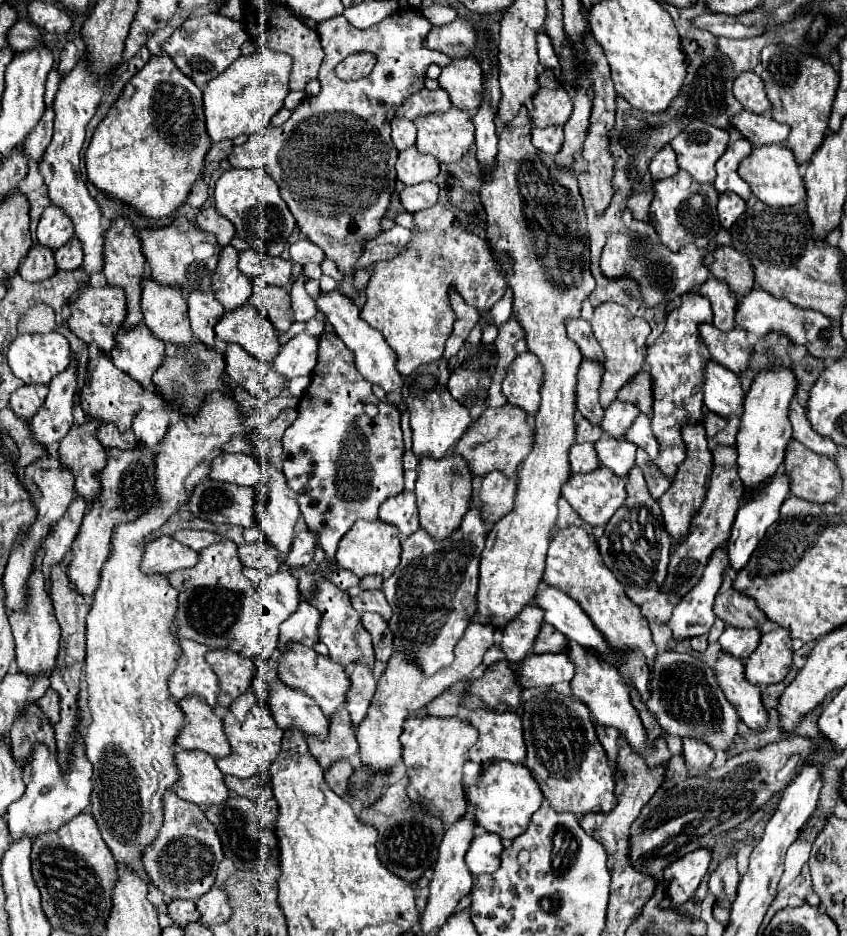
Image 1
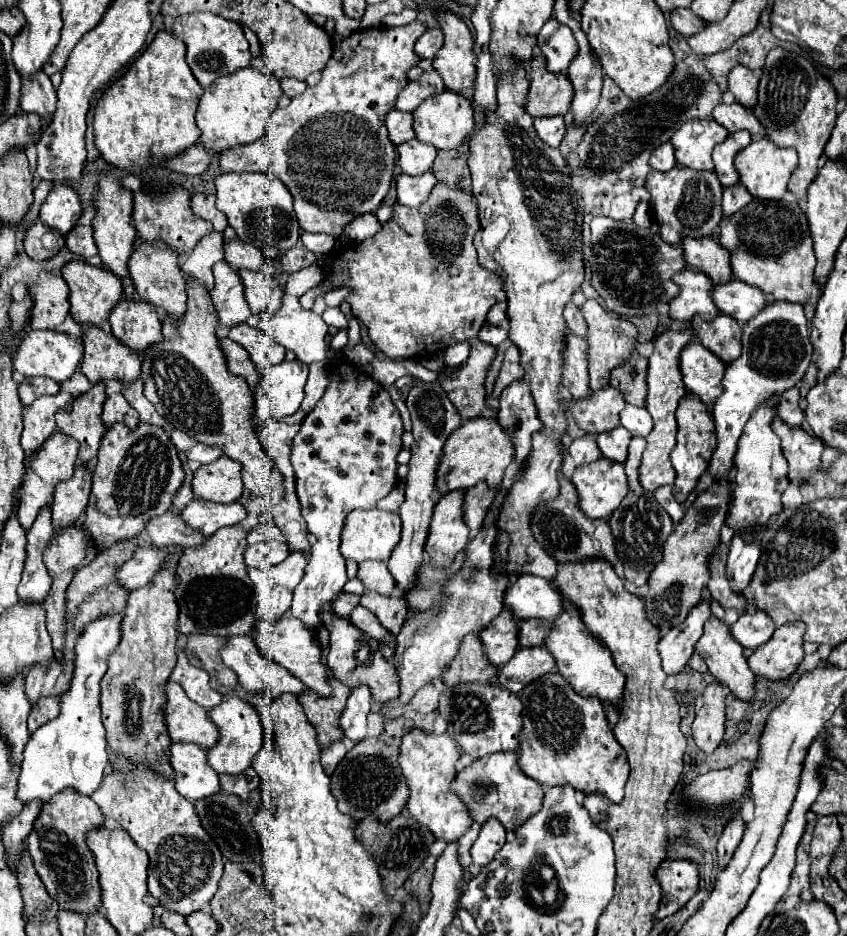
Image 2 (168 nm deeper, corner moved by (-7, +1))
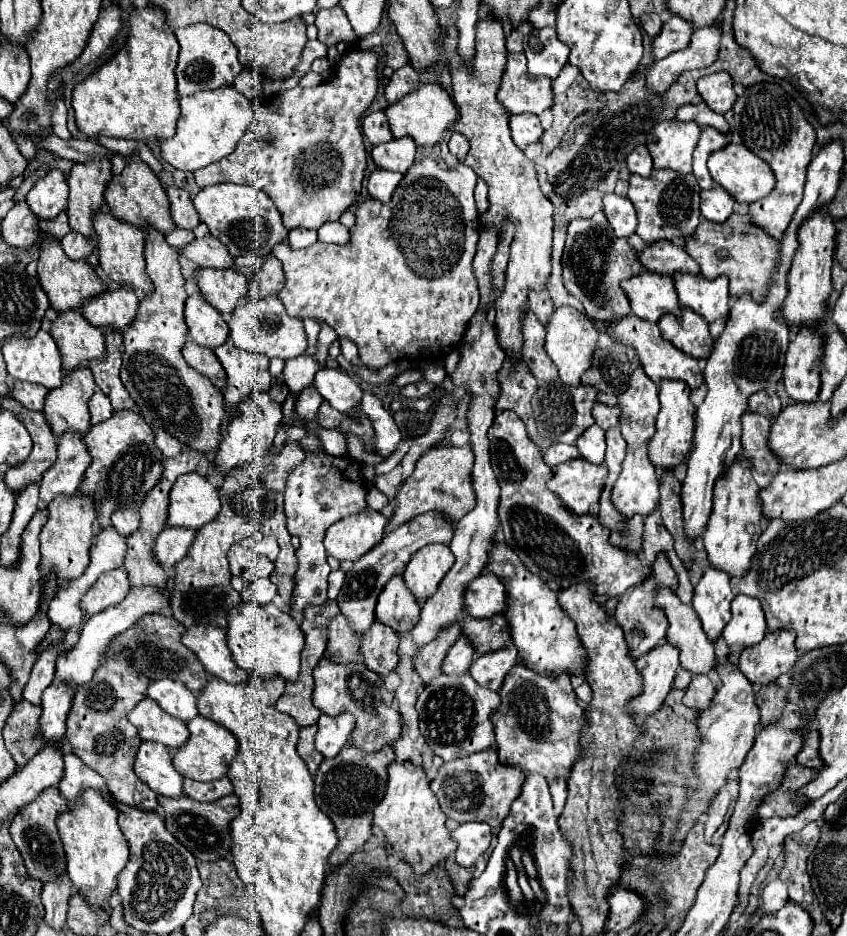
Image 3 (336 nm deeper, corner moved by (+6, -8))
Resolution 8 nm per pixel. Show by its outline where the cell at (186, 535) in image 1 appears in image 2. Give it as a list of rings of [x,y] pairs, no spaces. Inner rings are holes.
[[[166,512],[164,516],[156,516],[156,520],[150,520],[144,534],[156,546],[178,544],[182,548],[198,548],[208,540],[208,536],[204,536],[200,530],[194,532],[182,520],[182,516],[174,512]]]

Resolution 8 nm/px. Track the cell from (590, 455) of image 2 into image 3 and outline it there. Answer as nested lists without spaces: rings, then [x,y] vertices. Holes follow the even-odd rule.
[[[553,443],[545,453],[543,453],[543,459],[549,467],[555,467],[563,461],[571,461],[579,457],[579,451],[575,449],[575,445],[567,445],[567,443]]]

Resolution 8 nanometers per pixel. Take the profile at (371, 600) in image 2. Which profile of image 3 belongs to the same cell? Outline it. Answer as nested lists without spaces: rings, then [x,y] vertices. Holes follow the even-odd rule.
[[[375,621],[367,631],[367,637],[363,637],[361,641],[363,665],[381,677],[389,675],[399,663],[397,643],[399,643],[399,637],[395,635],[395,631]]]

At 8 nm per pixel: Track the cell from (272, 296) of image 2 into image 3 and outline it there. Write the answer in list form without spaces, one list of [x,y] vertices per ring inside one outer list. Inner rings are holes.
[[[195,269],[195,285],[203,299],[229,319],[237,301],[247,295],[247,277],[235,269]]]

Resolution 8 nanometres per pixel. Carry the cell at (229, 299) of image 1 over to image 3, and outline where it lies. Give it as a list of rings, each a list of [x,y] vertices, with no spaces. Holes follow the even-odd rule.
[[[197,293],[185,301],[185,321],[191,339],[201,347],[215,349],[229,337],[229,327],[223,315],[217,309],[209,307],[207,301],[203,301],[203,297],[199,297]]]

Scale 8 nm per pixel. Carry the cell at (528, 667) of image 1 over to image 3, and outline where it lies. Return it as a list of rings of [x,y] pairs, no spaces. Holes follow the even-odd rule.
[[[507,645],[503,649],[495,649],[491,653],[477,657],[469,667],[469,675],[479,685],[491,691],[499,691],[505,675],[513,665],[517,665],[517,649],[513,645]]]

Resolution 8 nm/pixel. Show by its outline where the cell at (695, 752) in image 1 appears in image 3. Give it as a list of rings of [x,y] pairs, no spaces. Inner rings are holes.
[[[693,675],[689,687],[685,689],[683,703],[687,707],[693,707],[693,709],[701,711],[701,709],[705,709],[709,705],[713,695],[715,695],[715,687],[713,687],[711,679],[705,677],[705,675]]]

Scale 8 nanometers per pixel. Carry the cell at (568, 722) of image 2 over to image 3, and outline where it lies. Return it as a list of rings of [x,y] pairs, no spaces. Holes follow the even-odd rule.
[[[515,665],[511,673],[507,673],[499,695],[501,705],[491,715],[499,761],[519,765],[527,773],[541,773],[549,783],[557,777],[569,777],[571,765],[581,753],[579,733],[585,723],[583,707],[577,705],[569,675],[549,677],[533,673],[525,665]]]

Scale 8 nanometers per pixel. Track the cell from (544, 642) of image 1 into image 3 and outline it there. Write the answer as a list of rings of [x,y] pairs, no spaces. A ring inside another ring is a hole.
[[[503,615],[489,617],[489,619],[473,619],[465,617],[463,621],[463,635],[471,641],[477,655],[501,649],[509,645],[509,625]]]

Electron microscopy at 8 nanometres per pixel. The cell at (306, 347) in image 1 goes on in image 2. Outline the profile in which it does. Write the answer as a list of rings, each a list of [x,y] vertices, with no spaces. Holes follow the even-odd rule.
[[[284,360],[268,368],[262,376],[260,388],[254,396],[254,424],[262,428],[268,422],[276,422],[300,408],[304,398],[304,384],[308,376],[308,364],[294,360]]]

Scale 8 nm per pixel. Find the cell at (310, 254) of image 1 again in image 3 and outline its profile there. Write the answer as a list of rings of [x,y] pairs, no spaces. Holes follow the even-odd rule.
[[[267,255],[265,263],[261,265],[261,269],[255,273],[251,281],[257,285],[259,299],[279,293],[279,289],[283,287],[283,271],[281,271],[279,259],[275,255]]]

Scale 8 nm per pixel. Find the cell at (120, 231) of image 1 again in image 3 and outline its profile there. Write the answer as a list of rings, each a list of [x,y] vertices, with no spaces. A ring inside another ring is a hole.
[[[83,161],[75,163],[67,175],[69,199],[67,199],[67,217],[69,227],[77,233],[91,237],[93,231],[93,213],[99,209],[105,193],[107,181],[113,177],[111,161]]]

